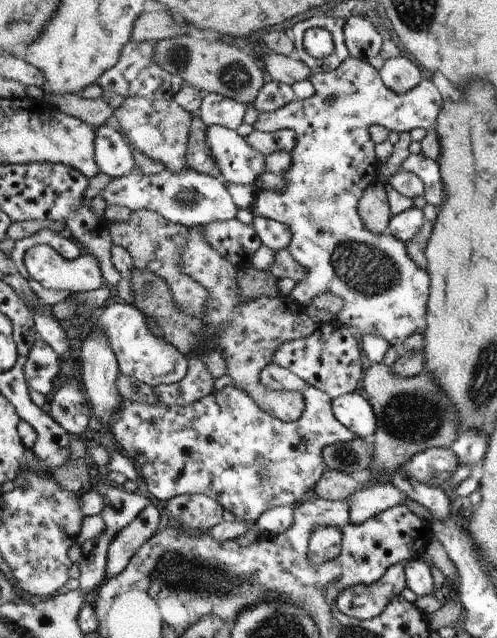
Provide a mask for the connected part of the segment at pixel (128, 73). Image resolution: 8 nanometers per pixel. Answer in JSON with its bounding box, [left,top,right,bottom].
[97,41,186,100]

